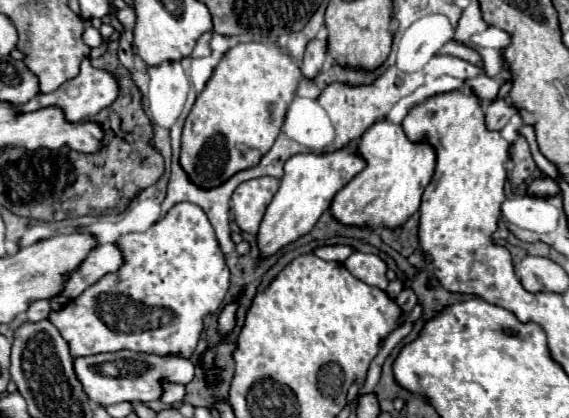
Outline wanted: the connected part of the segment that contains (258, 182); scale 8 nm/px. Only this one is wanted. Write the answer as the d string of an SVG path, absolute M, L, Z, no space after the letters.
M258 177L238 185L230 203L236 225L246 233L256 235L264 211L272 201L272 197L276 195L276 191L278 191L278 179L274 177Z

